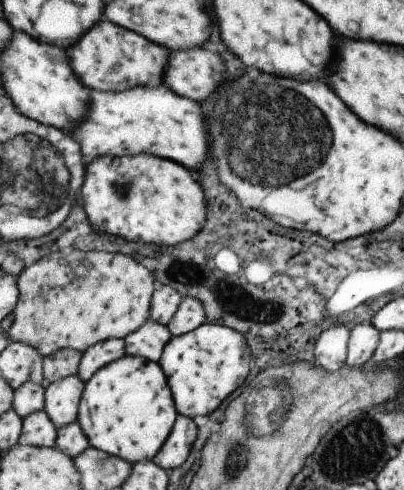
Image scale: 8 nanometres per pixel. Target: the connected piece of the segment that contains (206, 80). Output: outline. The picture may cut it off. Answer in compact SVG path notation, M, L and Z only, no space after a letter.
M201 47L183 51L168 51L163 86L177 95L203 101L223 81L225 65L219 63L219 53L203 51Z

